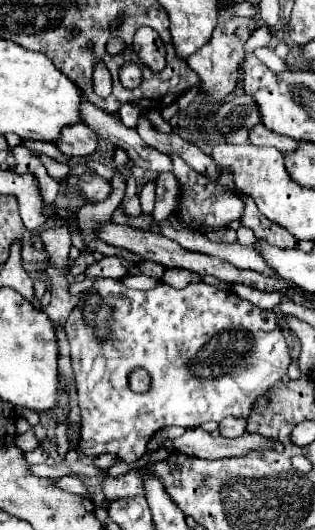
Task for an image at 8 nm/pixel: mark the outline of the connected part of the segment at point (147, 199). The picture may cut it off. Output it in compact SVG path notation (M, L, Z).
M149 181L141 193L139 193L139 201L141 201L141 211L145 215L151 215L153 213L153 205L155 205L155 185L153 181Z

